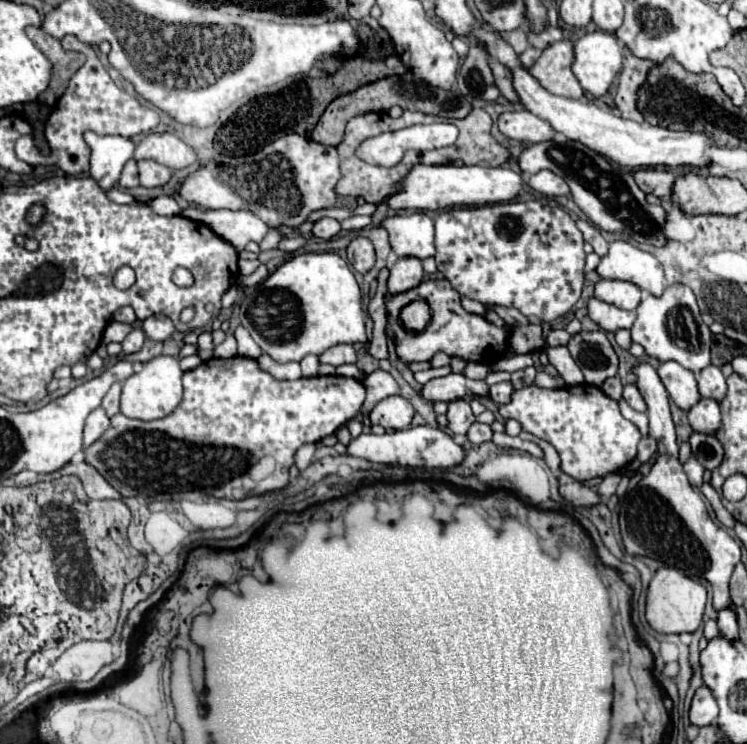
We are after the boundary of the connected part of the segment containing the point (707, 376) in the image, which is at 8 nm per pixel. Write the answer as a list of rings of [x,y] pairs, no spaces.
[[[707,366],[697,374],[697,386],[701,396],[705,398],[715,398],[721,400],[727,392],[727,384],[725,384],[725,376],[721,374],[721,370],[717,366]]]

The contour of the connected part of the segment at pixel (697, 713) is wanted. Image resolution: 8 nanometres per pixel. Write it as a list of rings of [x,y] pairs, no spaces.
[[[701,686],[691,702],[691,710],[689,710],[689,720],[695,726],[707,726],[713,724],[715,718],[719,714],[719,706],[715,702],[715,696],[711,694],[711,690],[707,690],[707,686]]]

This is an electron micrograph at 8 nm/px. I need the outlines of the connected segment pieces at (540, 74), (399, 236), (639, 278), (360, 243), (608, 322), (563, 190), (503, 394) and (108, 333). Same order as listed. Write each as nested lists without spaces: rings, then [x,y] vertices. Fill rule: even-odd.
[[[561,40],[545,48],[541,58],[531,68],[527,68],[527,72],[535,80],[539,80],[539,84],[547,92],[579,100],[583,98],[583,88],[571,72],[571,62],[573,62],[573,42]]]
[[[423,212],[387,216],[381,222],[389,232],[391,248],[397,256],[415,256],[419,260],[435,254],[433,220]]]
[[[615,240],[609,244],[609,252],[601,256],[597,274],[601,278],[633,282],[641,290],[647,290],[655,296],[663,294],[667,286],[659,260],[627,240]]]
[[[359,236],[359,238],[353,238],[351,244],[347,246],[347,258],[357,272],[365,274],[375,264],[375,250],[371,250],[371,242],[367,238]]]
[[[595,296],[589,298],[589,316],[593,322],[597,322],[603,330],[615,332],[617,328],[631,328],[635,322],[635,312],[633,310],[621,310],[613,304],[601,302]]]
[[[541,170],[539,174],[533,174],[527,184],[529,184],[529,188],[533,188],[535,192],[541,192],[545,196],[563,196],[563,194],[569,194],[567,182],[563,182],[563,178],[559,178],[551,170]]]
[[[499,382],[489,386],[489,396],[495,404],[505,404],[511,400],[511,382]]]
[[[135,320],[131,324],[123,324],[123,322],[111,322],[107,328],[105,328],[105,334],[103,334],[103,342],[109,344],[109,342],[123,342],[123,338],[141,326],[143,320]]]

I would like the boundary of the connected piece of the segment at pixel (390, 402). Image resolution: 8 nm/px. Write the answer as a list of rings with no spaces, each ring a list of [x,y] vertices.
[[[391,396],[373,408],[369,418],[371,424],[379,424],[385,430],[401,430],[411,424],[413,414],[415,410],[409,400],[405,400],[403,396]]]

